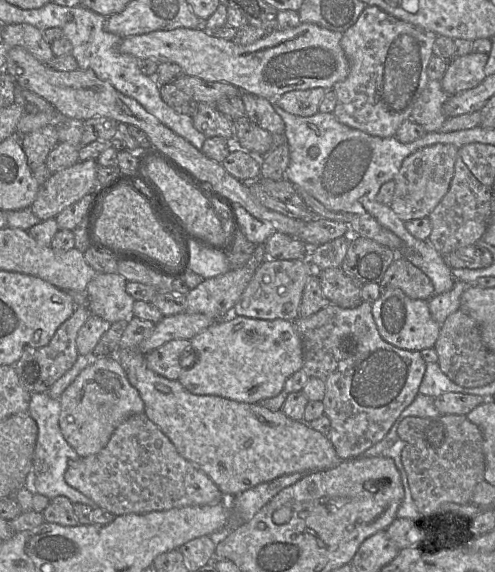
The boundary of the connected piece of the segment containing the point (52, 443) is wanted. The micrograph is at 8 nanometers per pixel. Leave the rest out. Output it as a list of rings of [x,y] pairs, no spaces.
[[[47,392],[31,393],[28,414],[38,425],[38,437],[32,459],[32,469],[26,477],[25,486],[34,494],[44,495],[50,500],[57,496],[65,496],[72,503],[82,503],[89,505],[91,508],[95,508],[97,505],[92,499],[69,486],[64,479],[69,461],[77,460],[80,456],[66,441],[60,430],[60,410],[61,405],[59,399],[51,398]]]

